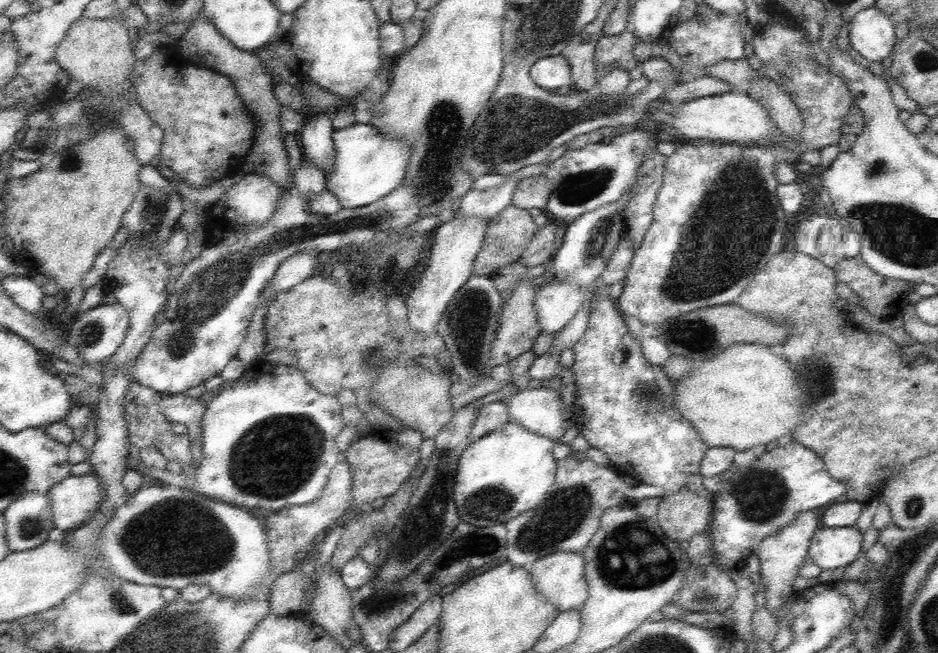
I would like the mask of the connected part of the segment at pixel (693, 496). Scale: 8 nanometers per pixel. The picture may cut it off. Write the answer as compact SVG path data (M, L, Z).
M682 488L675 494L665 493L658 500L657 521L668 538L684 542L708 530L713 514L711 499Z

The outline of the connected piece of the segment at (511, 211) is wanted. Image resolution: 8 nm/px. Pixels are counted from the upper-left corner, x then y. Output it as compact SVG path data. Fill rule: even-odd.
M513 203L506 206L498 216L488 223L484 242L473 264L473 274L492 277L501 268L518 261L537 230L538 226L534 223L534 218L528 213L528 210L518 208Z

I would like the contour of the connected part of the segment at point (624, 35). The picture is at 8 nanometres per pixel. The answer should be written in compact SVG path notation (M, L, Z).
M626 30L618 35L602 35L598 39L594 53L596 66L603 69L605 66L618 62L623 54L632 52L634 45L639 41L640 37Z

